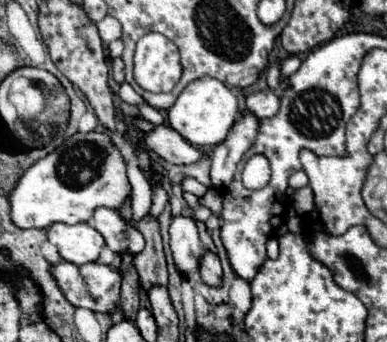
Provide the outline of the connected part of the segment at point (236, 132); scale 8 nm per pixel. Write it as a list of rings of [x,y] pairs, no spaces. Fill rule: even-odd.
[[[246,111],[236,121],[236,125],[228,133],[228,137],[212,149],[210,179],[212,179],[214,189],[222,191],[224,187],[228,187],[232,183],[236,165],[242,159],[242,155],[250,149],[250,145],[254,143],[256,131],[258,131],[258,117],[252,115],[250,111]]]

